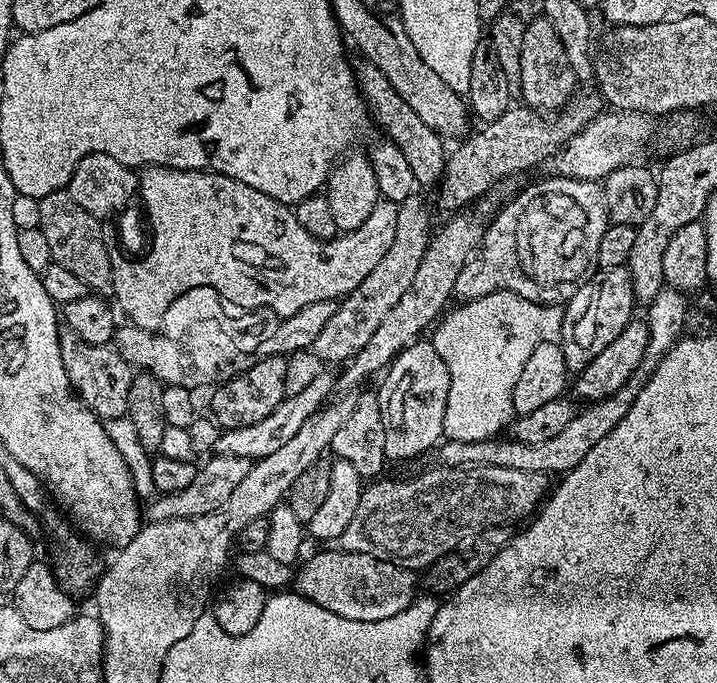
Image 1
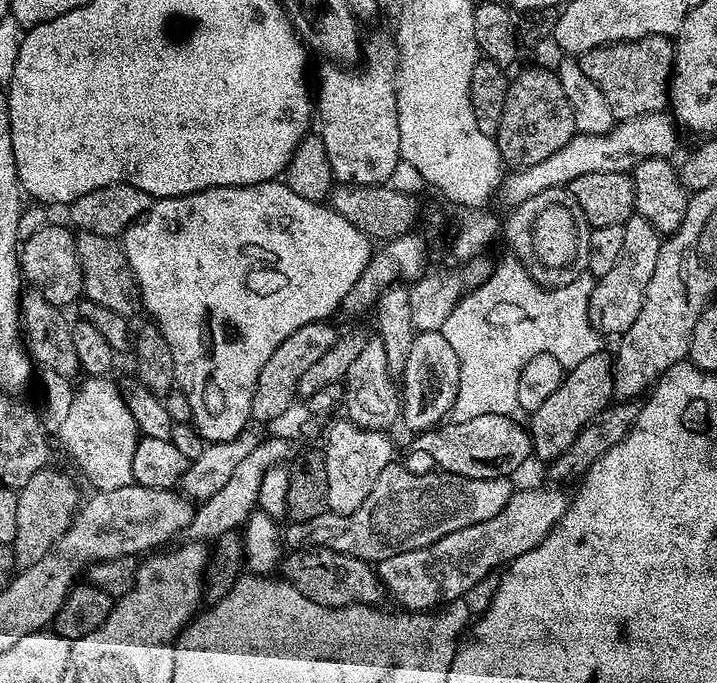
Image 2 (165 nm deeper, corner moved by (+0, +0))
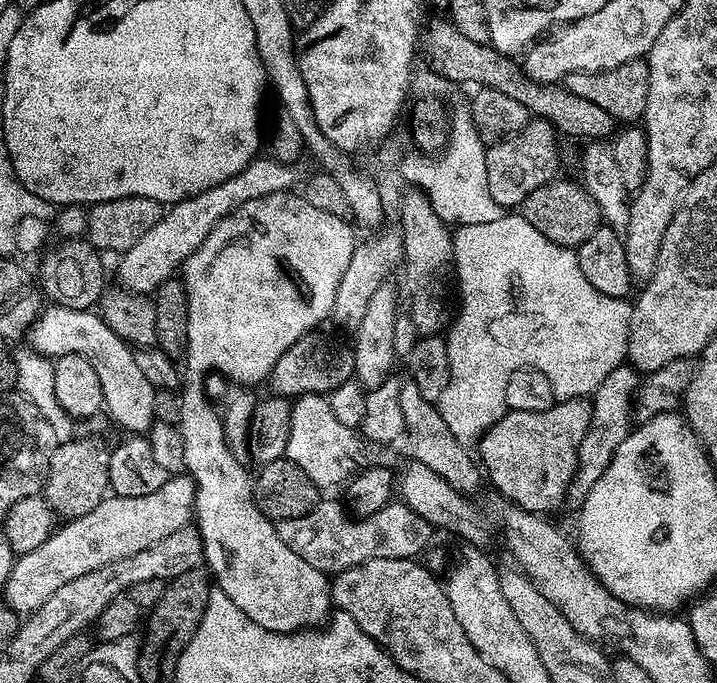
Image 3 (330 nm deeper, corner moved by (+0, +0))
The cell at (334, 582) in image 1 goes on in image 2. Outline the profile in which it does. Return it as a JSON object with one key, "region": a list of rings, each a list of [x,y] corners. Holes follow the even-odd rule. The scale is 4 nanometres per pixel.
{"region":[[[548,486],[552,488],[528,488],[525,492],[520,490],[513,491],[510,502],[506,502],[504,509],[498,513],[494,518],[490,518],[486,522],[481,524],[475,524],[474,526],[466,526],[462,530],[454,530],[454,534],[446,534],[446,538],[438,538],[438,542],[434,542],[430,546],[422,546],[418,550],[406,550],[402,554],[394,554],[390,558],[379,561],[375,565],[376,575],[381,584],[384,585],[384,591],[389,597],[393,596],[397,600],[401,609],[410,612],[427,612],[429,610],[435,610],[445,604],[449,604],[452,600],[458,600],[467,597],[468,591],[471,590],[475,584],[480,584],[492,571],[495,573],[501,566],[507,565],[514,558],[518,558],[522,554],[526,554],[526,550],[534,550],[534,546],[538,546],[538,542],[542,542],[542,538],[546,538],[550,534],[552,527],[557,524],[562,518],[562,514],[568,508],[568,501],[570,499],[569,493],[564,493],[565,489],[560,486]]]}

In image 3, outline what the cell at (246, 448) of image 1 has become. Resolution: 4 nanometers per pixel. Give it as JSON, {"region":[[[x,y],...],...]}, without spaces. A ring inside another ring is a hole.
{"region":[[[176,474],[167,480],[162,486],[158,486],[158,490],[154,490],[154,494],[146,494],[138,498],[130,498],[129,496],[109,495],[98,506],[94,506],[94,510],[90,510],[90,514],[82,514],[77,520],[70,520],[61,523],[59,527],[53,531],[50,538],[46,538],[46,542],[42,542],[42,546],[38,546],[38,550],[30,550],[30,554],[22,554],[16,556],[12,565],[12,573],[8,576],[7,582],[2,585],[4,592],[3,599],[7,601],[13,612],[17,614],[31,614],[38,610],[38,606],[42,606],[42,602],[46,602],[46,598],[50,598],[50,594],[54,594],[54,590],[66,586],[66,582],[74,582],[74,578],[82,578],[82,574],[90,574],[90,570],[98,570],[102,566],[106,566],[110,562],[118,562],[122,558],[130,558],[130,554],[139,554],[141,550],[146,550],[150,546],[154,546],[154,542],[162,542],[162,538],[167,538],[170,534],[174,534],[174,530],[182,530],[189,527],[194,520],[194,509],[196,507],[196,484],[192,481],[191,476],[187,474]]]}

